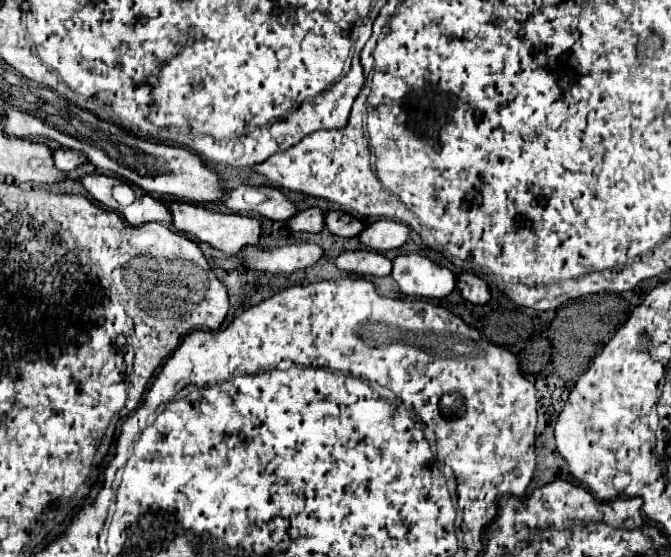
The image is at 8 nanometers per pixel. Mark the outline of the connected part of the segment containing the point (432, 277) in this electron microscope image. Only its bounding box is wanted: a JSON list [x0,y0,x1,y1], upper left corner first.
[391,253,455,297]

